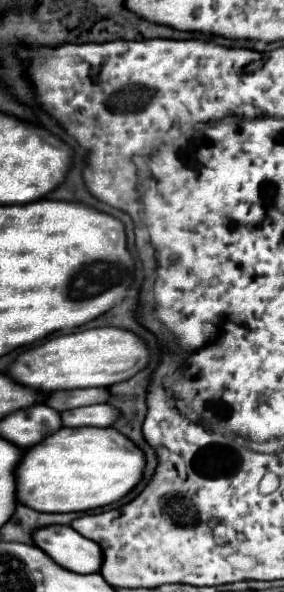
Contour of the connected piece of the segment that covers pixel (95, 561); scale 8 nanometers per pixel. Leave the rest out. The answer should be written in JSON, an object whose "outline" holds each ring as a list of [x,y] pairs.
{"outline":[[[48,525],[46,529],[36,529],[36,533],[32,533],[32,543],[42,549],[44,553],[48,553],[48,557],[52,557],[54,561],[60,563],[60,567],[74,571],[74,573],[96,573],[100,569],[102,563],[102,553],[100,547],[82,537],[78,531],[74,531],[68,525]]]}

